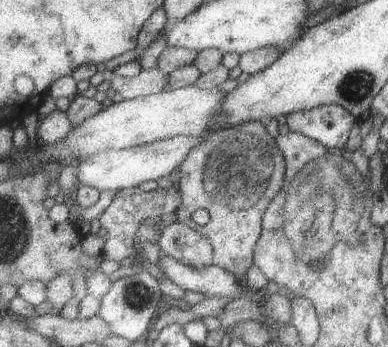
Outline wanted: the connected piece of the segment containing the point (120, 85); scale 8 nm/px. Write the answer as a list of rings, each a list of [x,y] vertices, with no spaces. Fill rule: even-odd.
[[[158,67],[143,70],[137,76],[115,76],[112,79],[112,87],[116,92],[120,92],[126,100],[133,100],[164,91],[168,78],[169,75]]]

